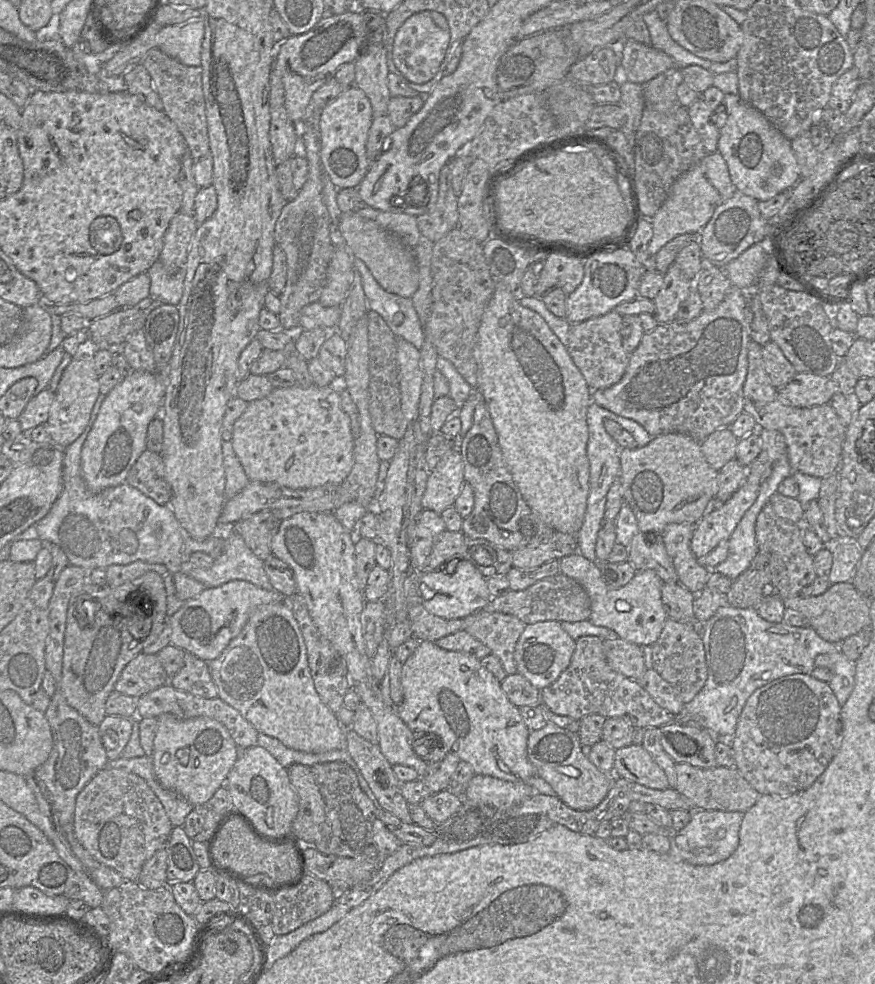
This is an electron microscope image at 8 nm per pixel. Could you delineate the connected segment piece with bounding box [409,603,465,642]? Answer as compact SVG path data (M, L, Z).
M421 603L410 607L412 636L419 641L432 641L465 629L463 619L446 620L428 612Z

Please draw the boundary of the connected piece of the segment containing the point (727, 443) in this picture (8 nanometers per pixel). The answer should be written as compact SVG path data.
M729 427L719 428L701 443L701 451L710 466L719 471L728 461L736 458L738 441Z

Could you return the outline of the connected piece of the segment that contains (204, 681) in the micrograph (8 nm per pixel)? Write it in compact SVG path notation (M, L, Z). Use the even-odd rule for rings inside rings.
M186 653L182 668L170 679L170 684L177 690L206 699L218 697L207 662L190 653Z

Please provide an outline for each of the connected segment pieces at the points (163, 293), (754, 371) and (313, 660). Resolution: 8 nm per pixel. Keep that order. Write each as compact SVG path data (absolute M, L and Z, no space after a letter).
M156 261L146 273L150 277L150 298L153 302L177 306L184 290L185 267L170 273L160 261Z
M751 340L748 345L747 375L743 385L744 412L750 414L758 429L776 430L783 434L792 472L825 478L838 472L847 427L840 421L830 403L809 408L794 407L782 402L764 368L762 346Z
M300 593L287 598L287 603L292 610L304 638L308 665L314 681L315 689L319 694L321 701L331 712L336 714L343 706L344 697L350 689L350 679L348 676L346 661L319 632L309 614L307 603Z

